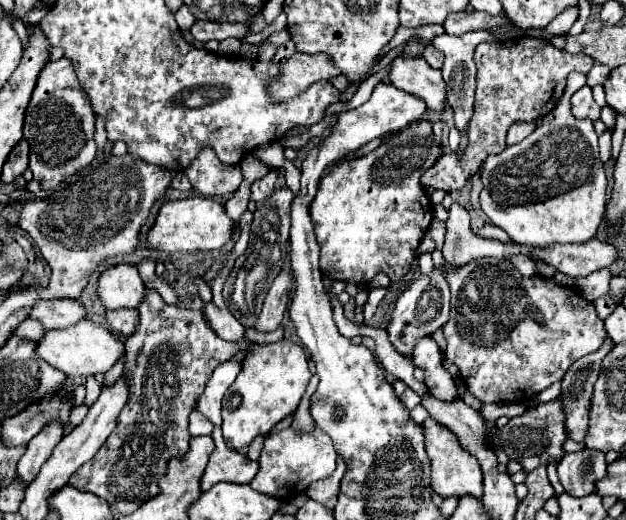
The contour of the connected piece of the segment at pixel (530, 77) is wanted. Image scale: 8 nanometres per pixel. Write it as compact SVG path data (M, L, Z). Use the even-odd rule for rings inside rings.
M521 37L521 39L511 39L511 41L503 41L503 43L479 43L479 47L475 49L475 65L477 65L477 91L475 91L475 113L469 121L469 147L465 151L465 155L461 159L457 159L457 153L451 153L449 157L439 159L425 175L421 176L421 183L425 187L433 187L433 189L443 189L443 191L455 191L455 189L463 189L467 179L473 177L477 173L477 169L483 165L483 159L487 159L487 155L495 155L501 153L505 149L505 135L507 129L513 123L519 121L537 121L539 117L551 113L557 105L557 101L563 95L567 77L571 71L579 71L579 73L589 73L589 69L593 67L593 59L587 55L569 55L561 49L555 49L549 41L545 39L533 39L533 37Z

